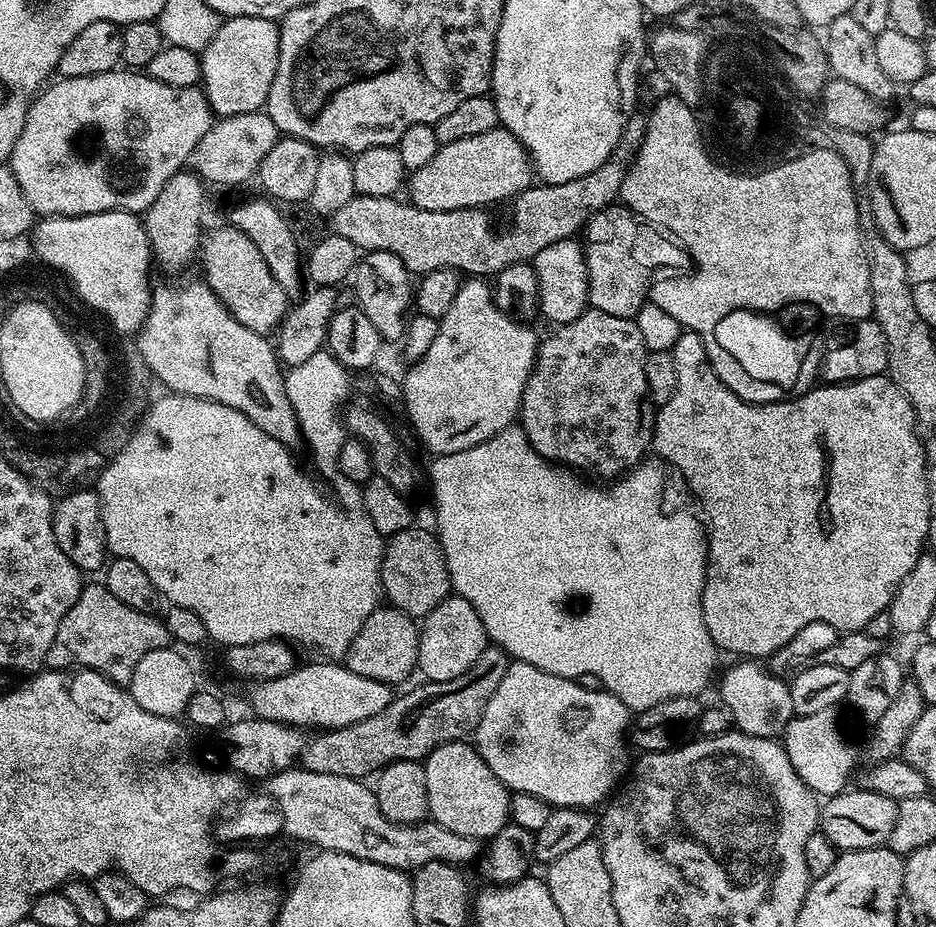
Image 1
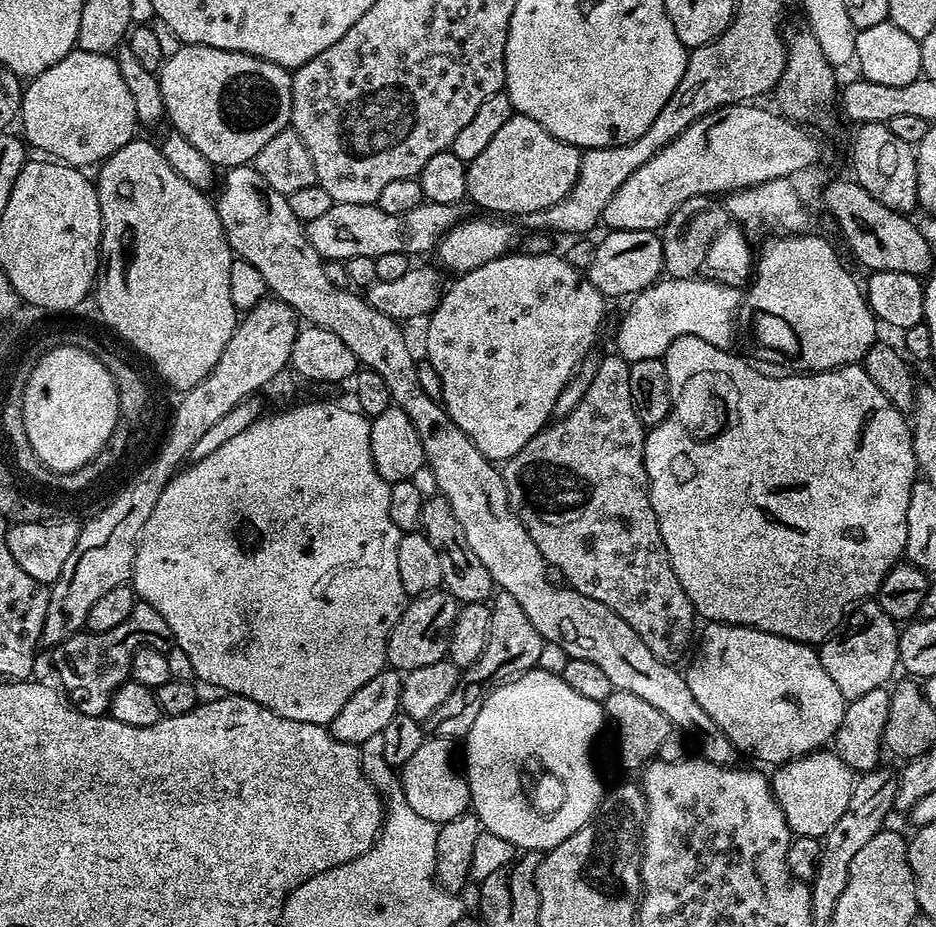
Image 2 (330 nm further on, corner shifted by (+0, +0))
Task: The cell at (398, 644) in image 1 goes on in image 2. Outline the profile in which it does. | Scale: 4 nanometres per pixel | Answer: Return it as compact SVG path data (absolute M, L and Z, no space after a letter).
M443 590L411 597L405 603L402 618L398 618L388 639L387 667L395 668L397 672L403 674L410 670L418 670L418 666L430 666L430 662L445 659L457 611L458 601Z

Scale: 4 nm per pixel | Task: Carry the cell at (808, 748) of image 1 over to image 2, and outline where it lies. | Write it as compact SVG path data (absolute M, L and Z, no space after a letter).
M817 750L808 752L805 756L798 757L797 760L779 765L773 772L776 773L771 773L770 776L772 792L786 818L789 830L796 836L822 838L831 830L834 822L838 822L838 818L842 818L842 814L846 814L846 806L850 806L850 798L852 797L854 773L850 766L846 766L846 762L842 762L842 758L837 756L835 751Z

